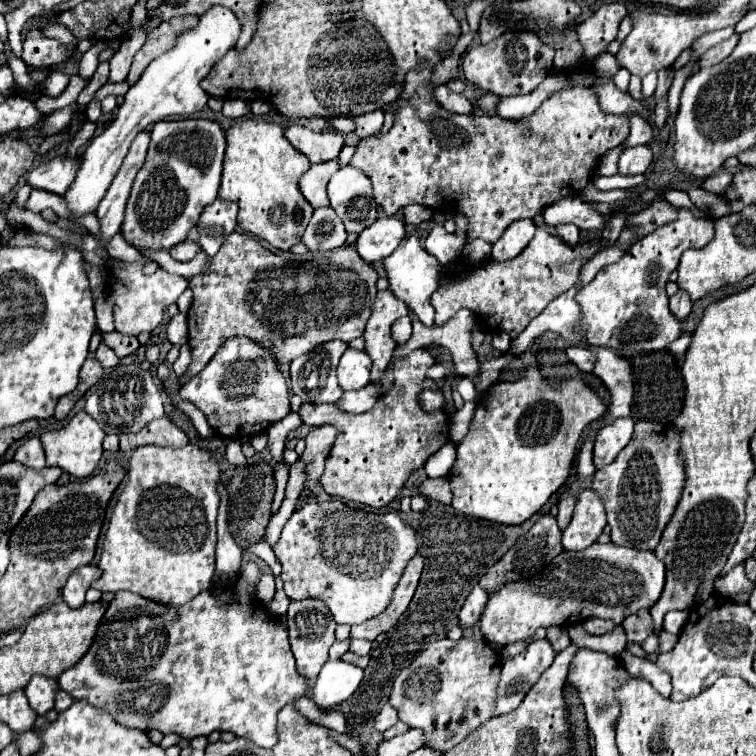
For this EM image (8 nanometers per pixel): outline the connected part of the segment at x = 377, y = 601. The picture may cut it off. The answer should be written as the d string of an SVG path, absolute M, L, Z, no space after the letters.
M341 500L299 504L273 546L283 566L281 580L291 600L323 600L337 624L361 624L389 606L405 564L417 554L419 542L399 514L355 510Z

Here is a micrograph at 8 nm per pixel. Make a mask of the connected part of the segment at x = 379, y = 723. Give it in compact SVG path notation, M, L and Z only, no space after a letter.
M385 704L385 706L381 708L381 712L375 716L375 728L377 728L379 732L385 732L385 730L391 728L397 720L399 720L399 718L397 718L397 710L395 710L391 704Z

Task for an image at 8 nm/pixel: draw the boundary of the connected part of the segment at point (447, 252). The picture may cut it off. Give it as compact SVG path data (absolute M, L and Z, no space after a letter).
M435 224L425 240L425 250L433 254L441 266L459 262L461 250L465 246L465 238L457 234L449 234L441 224Z

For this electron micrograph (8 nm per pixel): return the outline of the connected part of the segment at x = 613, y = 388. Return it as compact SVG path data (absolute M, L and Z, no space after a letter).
M599 352L593 374L599 376L611 392L611 404L607 410L609 420L631 416L631 406L633 406L631 364L625 358L617 356L615 352Z

